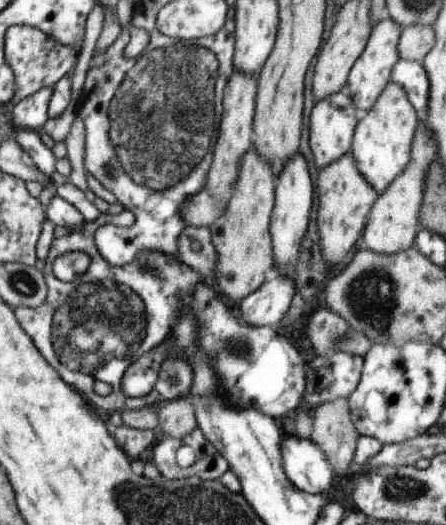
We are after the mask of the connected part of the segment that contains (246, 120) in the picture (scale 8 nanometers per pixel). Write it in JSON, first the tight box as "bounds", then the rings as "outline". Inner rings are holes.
{"bounds":[181,73,257,229],"outline":[[[233,73],[229,77],[231,81],[227,83],[223,91],[223,113],[219,117],[217,125],[217,135],[215,135],[215,145],[213,145],[213,161],[205,179],[203,189],[187,199],[181,205],[181,217],[187,227],[203,227],[207,229],[211,223],[215,223],[227,209],[227,203],[235,191],[235,183],[239,179],[239,165],[243,155],[253,145],[253,115],[255,115],[255,99],[257,99],[257,77],[243,75],[243,73]]]}

